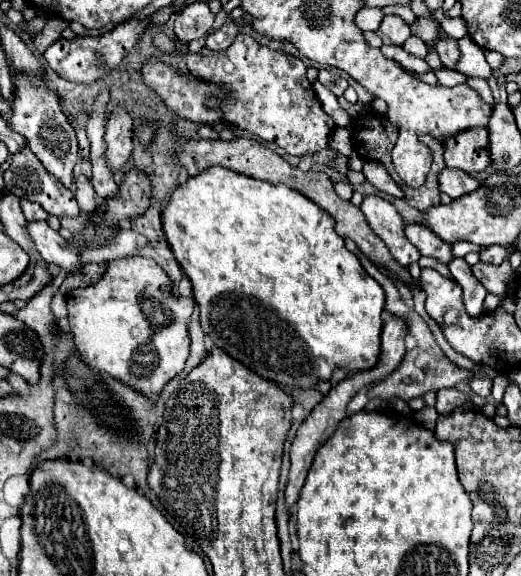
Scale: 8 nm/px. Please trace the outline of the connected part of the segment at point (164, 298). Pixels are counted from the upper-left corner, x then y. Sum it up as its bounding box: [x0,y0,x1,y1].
[66,256,194,402]

